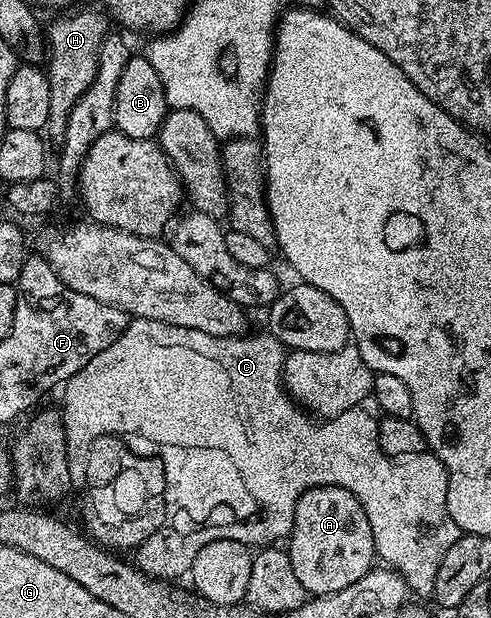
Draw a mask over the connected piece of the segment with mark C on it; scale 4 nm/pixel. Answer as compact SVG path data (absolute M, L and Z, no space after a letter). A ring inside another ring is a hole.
M132 318L121 337L117 337L109 349L101 349L101 353L97 353L97 357L86 363L62 388L61 410L67 443L81 437L81 443L85 445L85 435L89 437L85 427L93 425L94 439L97 433L115 435L131 459L153 461L161 467L161 493L155 495L155 501L153 497L149 501L161 503L161 521L151 533L147 533L148 539L133 551L139 570L144 575L168 581L178 580L178 575L186 576L197 553L201 553L205 545L223 539L223 531L205 529L225 529L225 525L239 525L239 519L251 519L251 515L255 515L251 493L261 501L259 511L263 511L265 505L269 513L265 519L239 525L239 543L271 545L279 541L275 539L286 540L290 536L301 493L314 487L347 487L353 497L363 503L369 517L376 556L390 570L398 571L412 596L420 595L430 600L441 560L461 534L457 521L453 521L447 512L448 473L441 460L436 455L424 453L410 456L409 461L392 461L379 448L376 416L363 411L362 406L349 409L336 419L316 421L296 404L283 386L283 344L270 333L251 334L213 337L201 333L201 329ZM176 443L219 443L223 451L231 451L235 463L217 451L195 449L188 453L183 447L175 447ZM167 479L179 479L179 483L175 483L175 495L169 495L171 503L167 501ZM183 503L185 515L175 515L179 521L173 525L173 531L167 532L167 527L171 527L171 513L175 513L177 507L183 509Z

